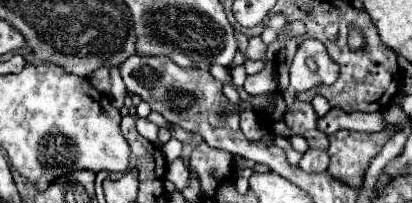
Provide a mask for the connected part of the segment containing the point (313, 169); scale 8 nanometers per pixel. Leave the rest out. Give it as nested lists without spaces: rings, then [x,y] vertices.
[[[307,151],[299,161],[299,169],[305,173],[323,173],[329,165],[329,155],[325,151]]]

